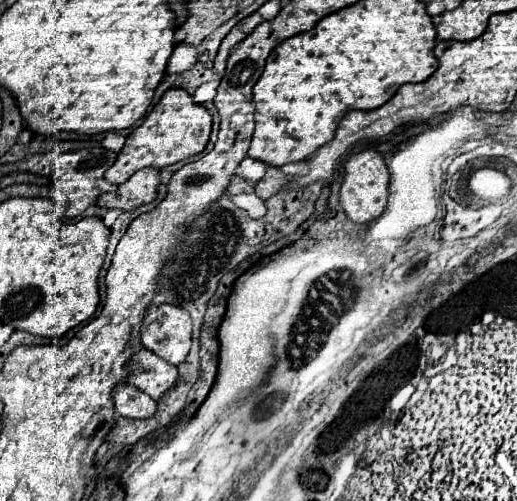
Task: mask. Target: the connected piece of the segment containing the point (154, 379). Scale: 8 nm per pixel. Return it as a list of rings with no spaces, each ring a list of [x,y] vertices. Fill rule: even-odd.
[[[140,349],[128,363],[128,383],[148,393],[152,399],[160,399],[176,379],[178,369],[152,351]]]

